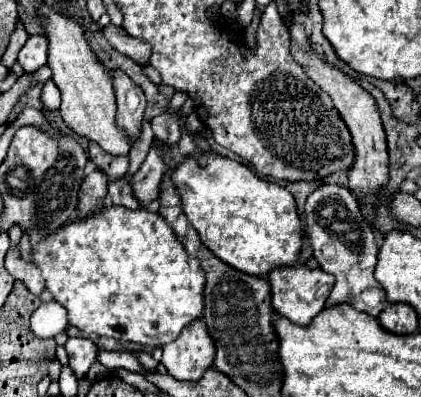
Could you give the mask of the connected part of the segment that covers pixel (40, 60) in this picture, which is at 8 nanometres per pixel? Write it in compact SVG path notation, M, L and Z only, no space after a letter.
M31 35L23 49L19 51L17 61L25 73L33 73L35 69L43 67L47 63L47 37Z

